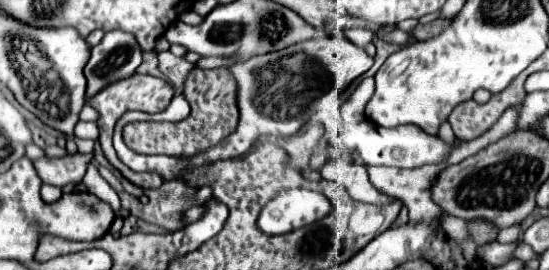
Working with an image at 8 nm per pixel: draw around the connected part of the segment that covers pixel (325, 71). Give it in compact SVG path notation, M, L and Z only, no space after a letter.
M323 36L323 38L311 38L307 42L297 42L295 46L287 46L287 50L277 50L271 54L259 54L255 58L239 60L237 64L229 66L231 76L237 82L237 106L239 106L239 126L233 134L227 136L227 140L219 142L219 146L211 146L211 150L205 150L203 154L195 154L187 160L179 156L167 156L167 154L157 154L157 156L145 156L145 154L135 154L127 144L123 142L123 126L129 122L177 122L189 116L189 104L185 102L185 96L173 96L171 104L157 114L147 114L147 112L127 112L115 126L115 136L113 136L113 146L117 150L119 160L135 170L135 172L155 172L159 174L165 182L177 180L183 176L185 170L195 170L199 166L217 162L217 160L227 160L227 158L237 158L243 156L251 144L261 136L261 134L271 134L277 138L291 138L295 136L303 122L303 114L309 118L309 106L313 100L323 96L325 92L333 88L343 88L351 84L357 76L365 74L373 66L373 58L347 38L335 38L335 36Z

